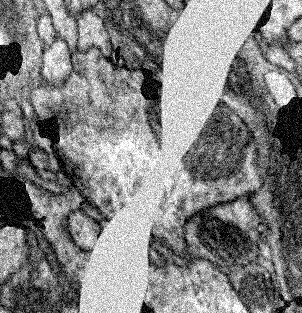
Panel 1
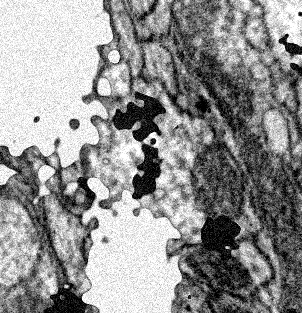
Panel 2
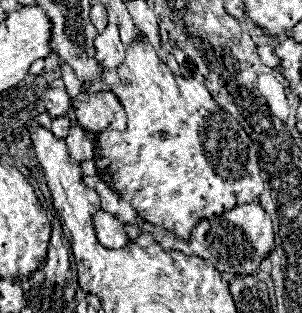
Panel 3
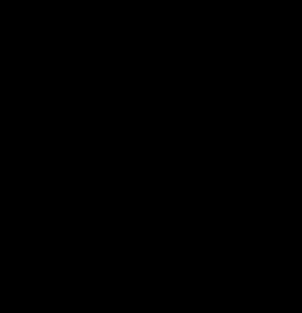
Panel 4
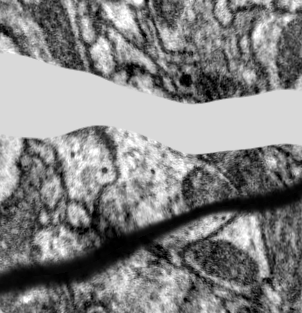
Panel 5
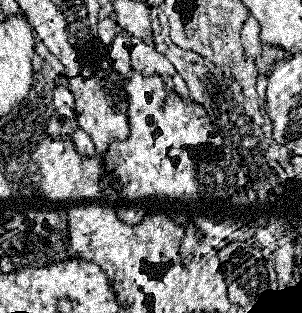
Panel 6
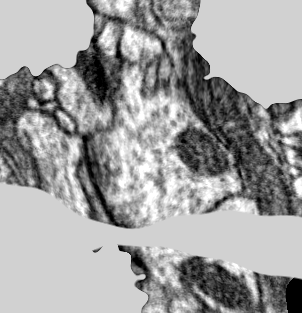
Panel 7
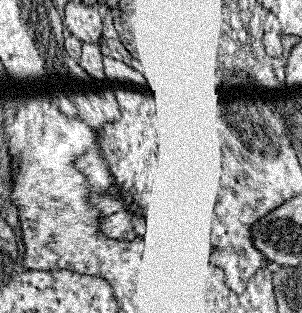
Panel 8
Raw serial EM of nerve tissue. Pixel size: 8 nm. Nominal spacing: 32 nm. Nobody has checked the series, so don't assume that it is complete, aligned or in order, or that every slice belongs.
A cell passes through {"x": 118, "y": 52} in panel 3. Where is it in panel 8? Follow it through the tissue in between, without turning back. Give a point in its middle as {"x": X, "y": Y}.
{"x": 93, "y": 55}

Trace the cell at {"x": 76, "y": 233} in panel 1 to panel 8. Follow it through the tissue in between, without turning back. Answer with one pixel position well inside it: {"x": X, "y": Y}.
{"x": 117, "y": 224}

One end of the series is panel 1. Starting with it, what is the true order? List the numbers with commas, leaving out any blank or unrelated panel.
1, 2, 3, 5, 6, 7, 8

